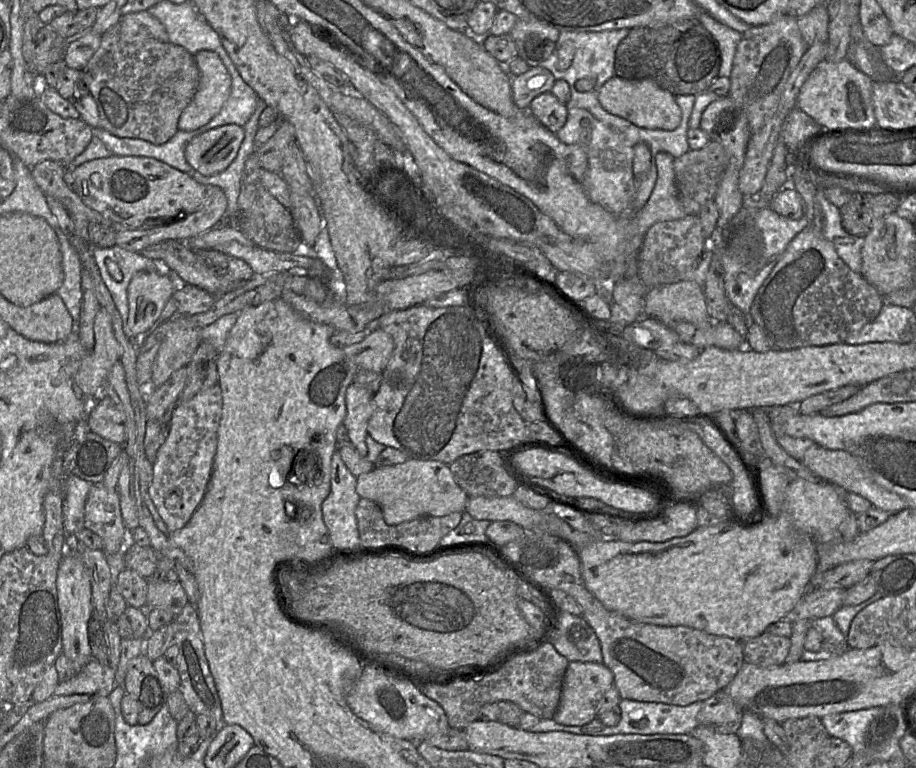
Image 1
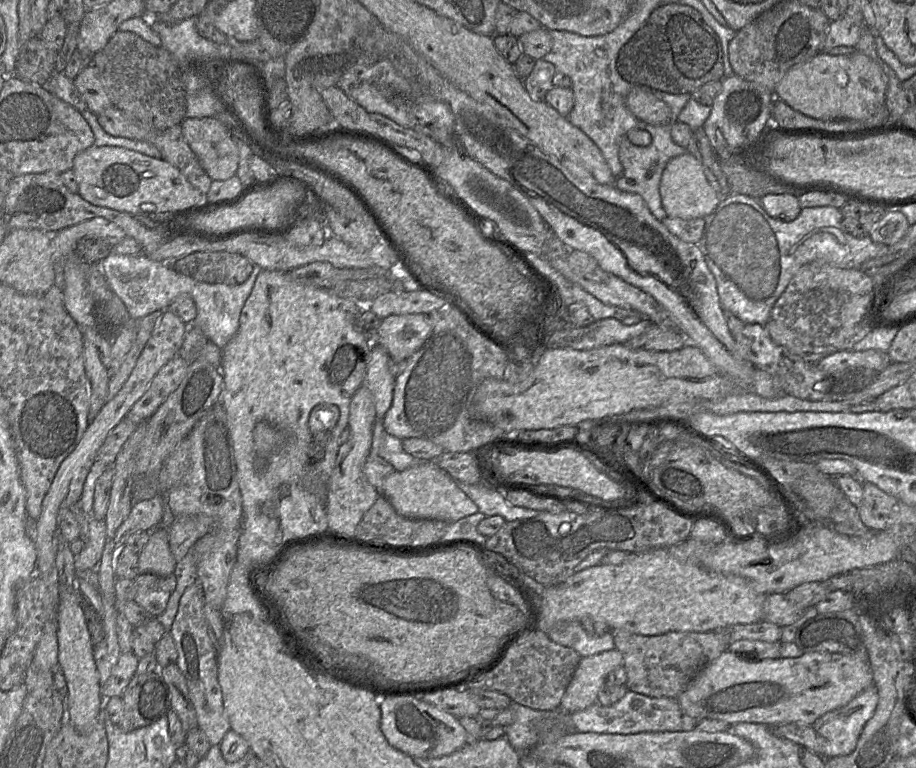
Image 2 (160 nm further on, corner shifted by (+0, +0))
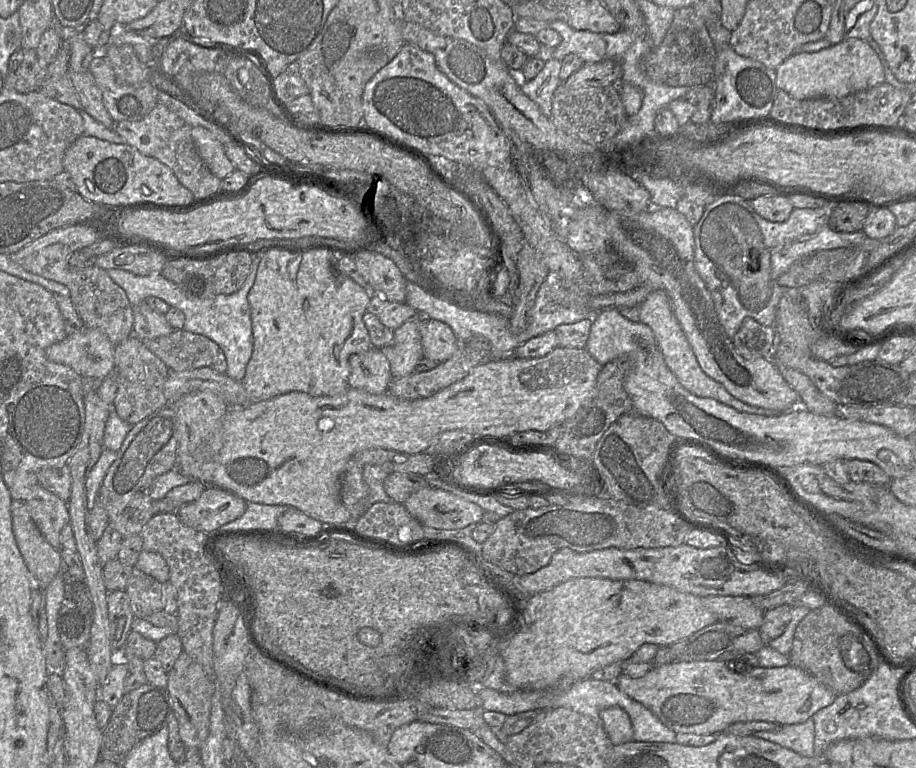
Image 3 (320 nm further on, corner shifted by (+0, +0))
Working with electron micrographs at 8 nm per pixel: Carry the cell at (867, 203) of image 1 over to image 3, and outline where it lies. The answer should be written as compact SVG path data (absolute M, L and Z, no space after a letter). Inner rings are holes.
M841 203L835 205L829 217L829 227L836 232L853 233L863 229L870 209L860 203Z

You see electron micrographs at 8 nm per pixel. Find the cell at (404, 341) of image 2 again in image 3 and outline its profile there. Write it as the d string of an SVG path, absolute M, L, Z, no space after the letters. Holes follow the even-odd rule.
M422 316L419 330L425 358L444 362L451 358L459 347L459 340L453 330L441 321Z

